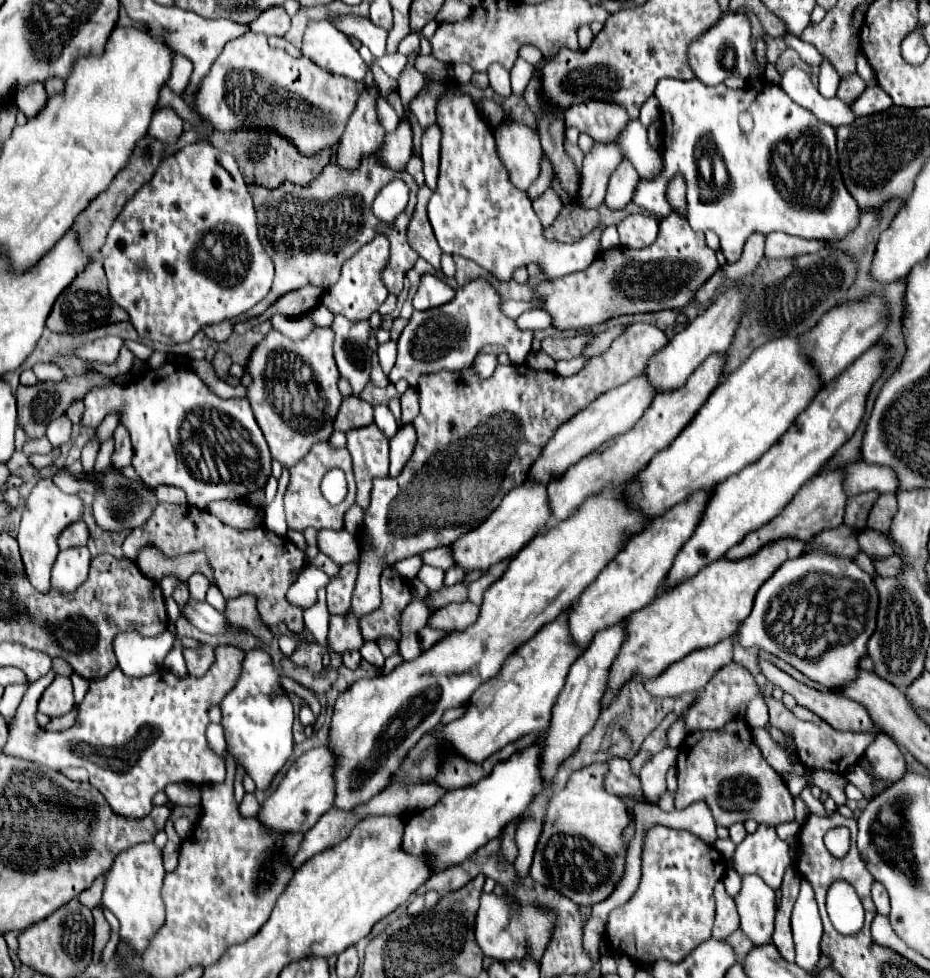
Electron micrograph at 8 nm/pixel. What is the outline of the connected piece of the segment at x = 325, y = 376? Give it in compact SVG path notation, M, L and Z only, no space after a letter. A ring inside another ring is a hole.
M318 327L300 341L292 341L272 329L250 353L246 363L246 373L252 377L248 399L258 425L262 425L272 457L280 461L282 467L296 465L314 443L328 441L334 431L332 421L340 409L342 395L338 391L340 373L334 363L332 343L334 333L330 327ZM296 377L312 377L308 379L310 387L298 393L298 399L310 399L308 403L296 401Z

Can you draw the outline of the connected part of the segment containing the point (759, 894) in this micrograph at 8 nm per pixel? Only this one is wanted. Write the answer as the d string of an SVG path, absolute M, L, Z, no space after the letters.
M756 875L742 877L742 891L734 897L740 915L740 929L756 945L768 945L772 941L776 901L774 891Z

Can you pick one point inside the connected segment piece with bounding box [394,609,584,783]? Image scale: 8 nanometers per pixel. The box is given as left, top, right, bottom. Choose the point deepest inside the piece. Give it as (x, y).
(519, 700)

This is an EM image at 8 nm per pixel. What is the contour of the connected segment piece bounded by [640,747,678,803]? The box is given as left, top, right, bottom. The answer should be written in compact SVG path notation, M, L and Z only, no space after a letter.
M664 747L660 753L652 755L642 771L640 771L640 779L642 779L642 787L646 793L646 799L652 803L658 803L658 797L666 791L666 773L670 767L676 765L676 755L678 751L672 747Z

